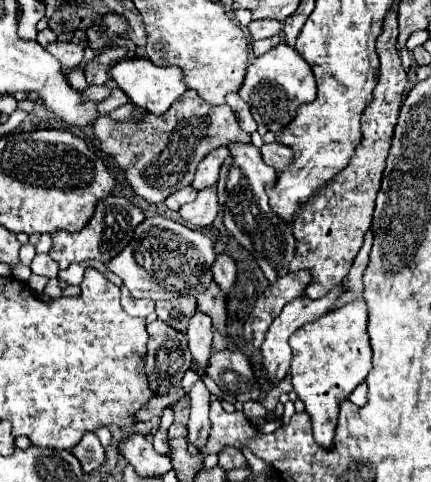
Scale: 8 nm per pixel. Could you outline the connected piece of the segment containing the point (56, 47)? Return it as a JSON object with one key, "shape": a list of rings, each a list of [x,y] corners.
{"shape":[[[53,41],[53,43],[47,45],[47,51],[55,59],[59,59],[59,63],[63,67],[69,67],[69,69],[73,69],[73,67],[77,67],[81,63],[83,49],[85,47],[81,43],[69,43],[69,41]]]}

